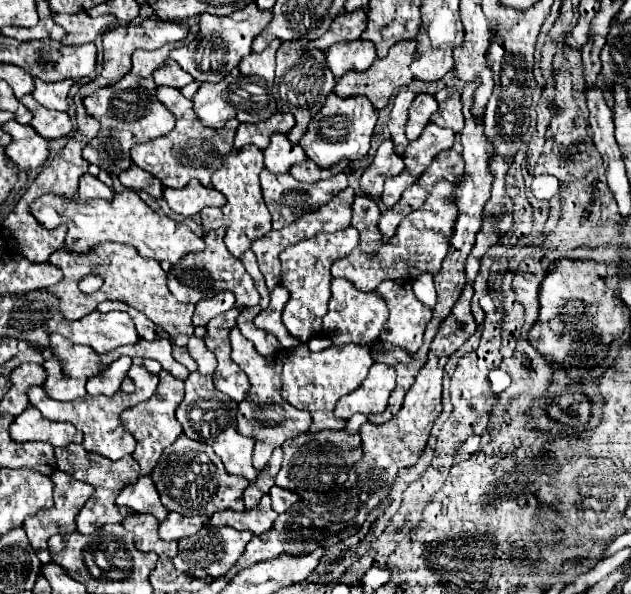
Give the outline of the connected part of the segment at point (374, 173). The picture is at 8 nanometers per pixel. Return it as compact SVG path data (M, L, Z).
M384 140L376 152L374 162L364 170L360 188L368 196L380 196L382 184L386 178L394 178L404 170L404 162L400 156L394 154L394 144L392 140Z

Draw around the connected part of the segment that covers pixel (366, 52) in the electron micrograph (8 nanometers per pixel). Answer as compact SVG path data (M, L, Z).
M368 40L338 42L326 52L328 68L336 78L344 76L348 70L366 70L376 60L376 48Z

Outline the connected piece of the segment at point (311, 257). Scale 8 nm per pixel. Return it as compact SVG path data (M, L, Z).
M350 226L342 232L334 232L334 234L322 232L318 236L312 236L310 240L300 240L298 244L294 244L282 252L280 284L286 286L286 290L290 292L290 298L282 312L282 322L284 322L286 330L300 342L306 342L312 336L320 334L322 316L328 312L328 300L330 300L330 278L332 278L330 266L338 258L348 256L356 244L358 244L358 232Z

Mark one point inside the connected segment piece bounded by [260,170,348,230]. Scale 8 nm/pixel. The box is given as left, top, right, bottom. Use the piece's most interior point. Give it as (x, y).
(287, 199)

